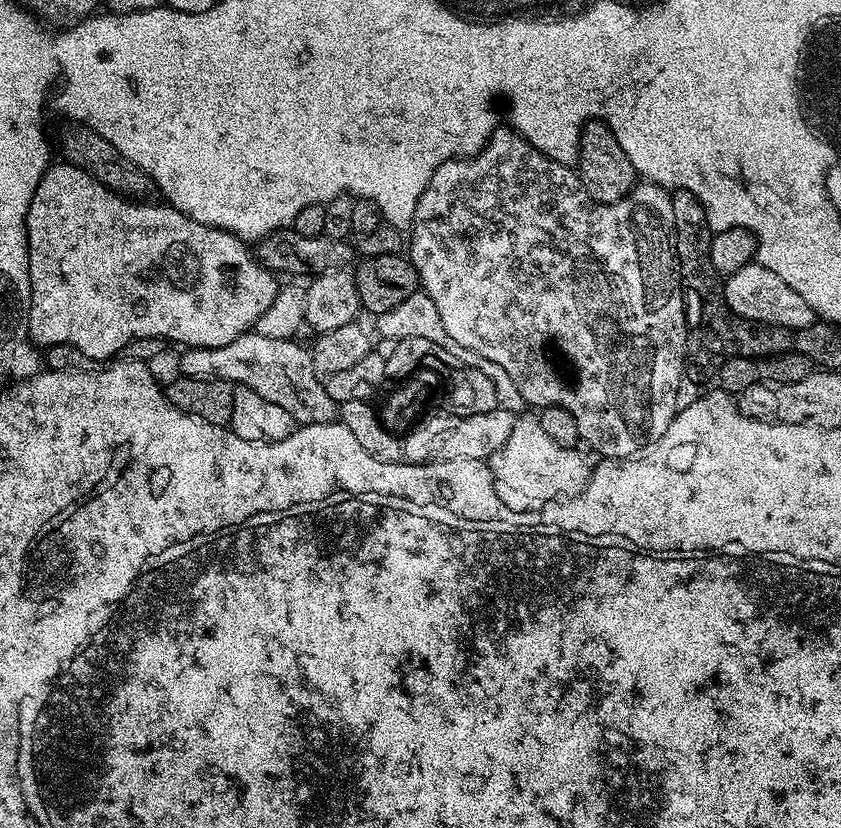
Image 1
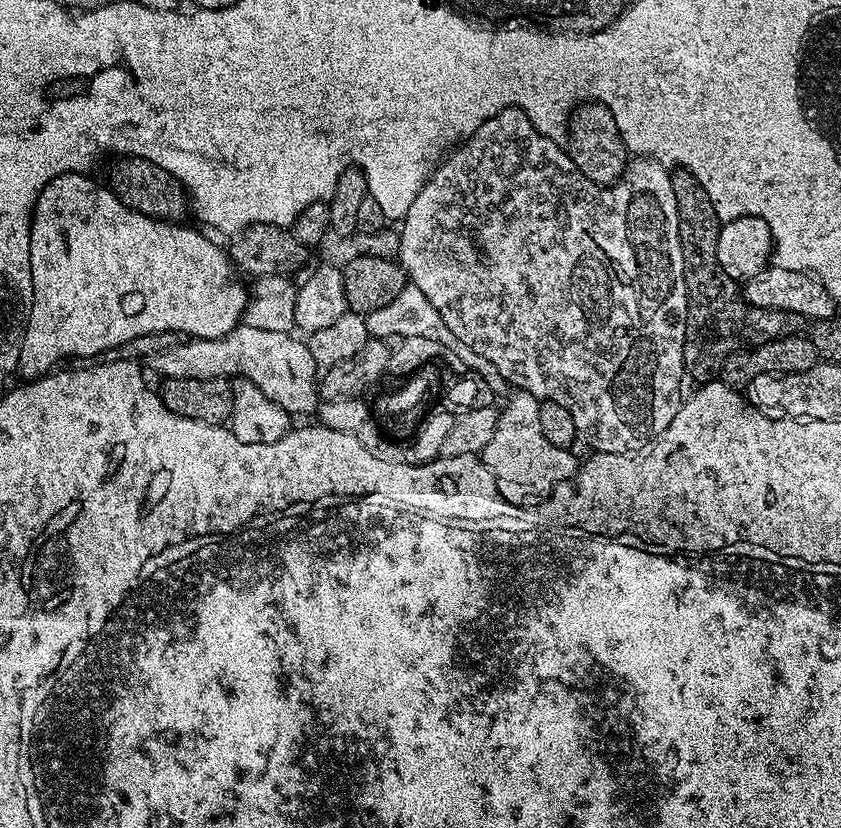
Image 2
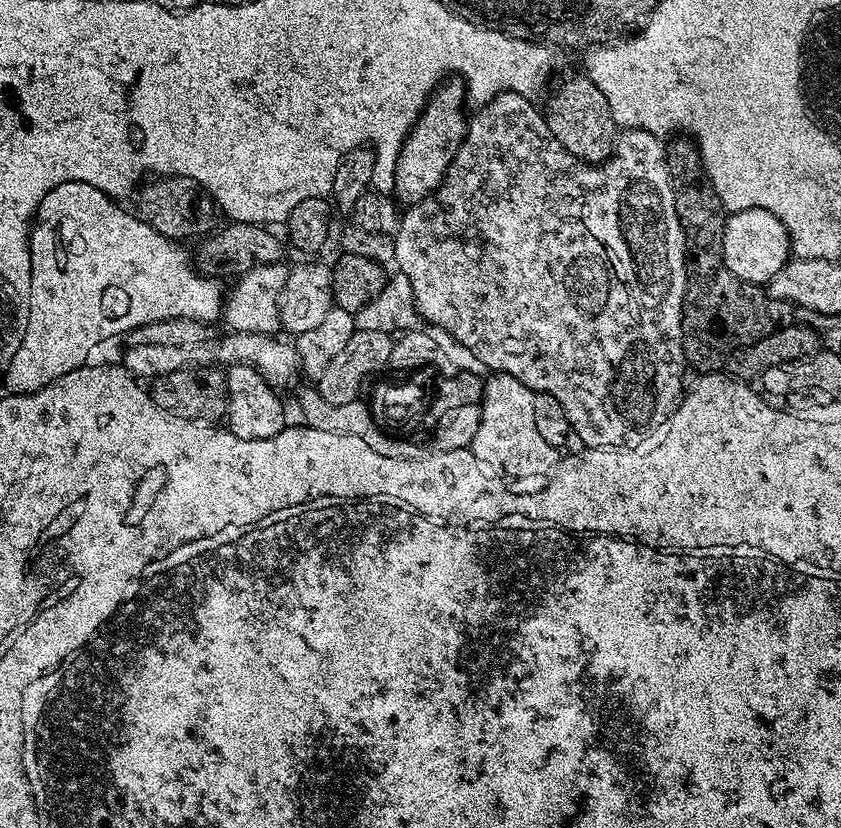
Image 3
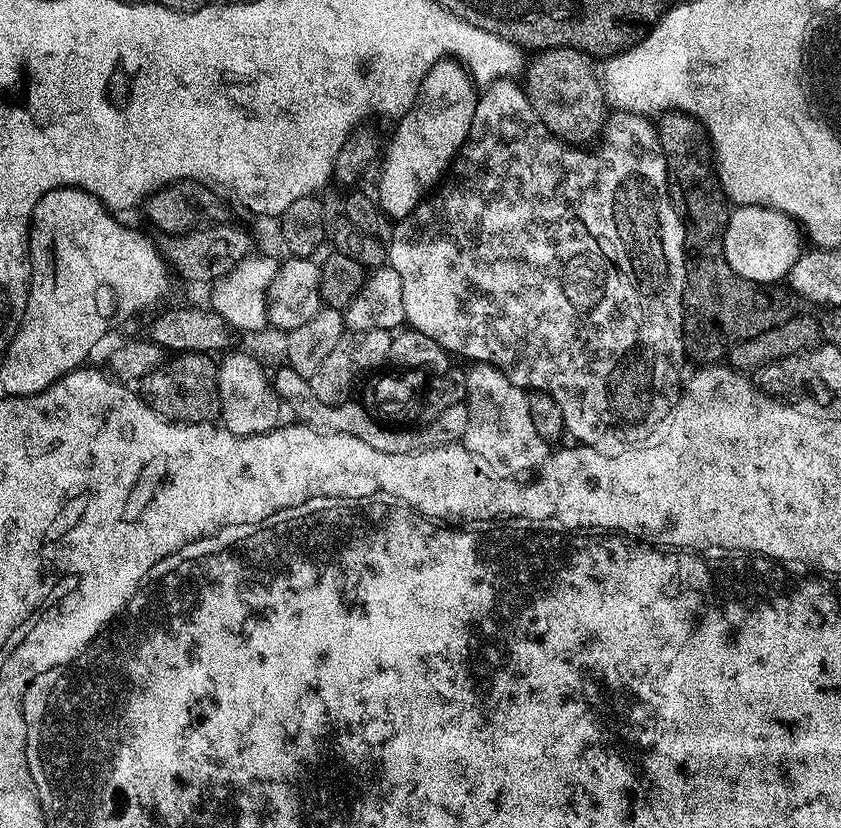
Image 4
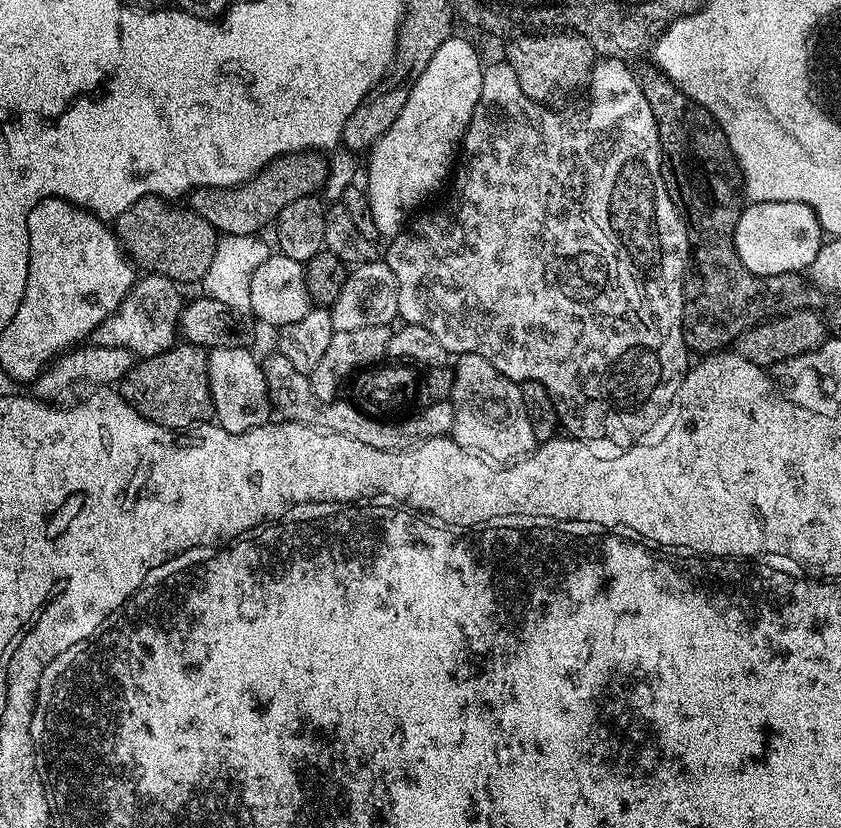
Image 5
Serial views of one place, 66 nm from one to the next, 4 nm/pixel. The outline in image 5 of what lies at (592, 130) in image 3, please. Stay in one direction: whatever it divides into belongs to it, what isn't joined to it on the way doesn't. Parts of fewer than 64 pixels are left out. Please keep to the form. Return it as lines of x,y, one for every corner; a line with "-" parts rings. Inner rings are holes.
535,34
520,35
513,35
509,39
513,40
508,44
506,62
512,67
514,74
519,75
518,86
522,86
522,94
539,104
556,106
559,105
559,100
580,92
576,84
584,80
591,60
591,52
584,40
566,36
539,40

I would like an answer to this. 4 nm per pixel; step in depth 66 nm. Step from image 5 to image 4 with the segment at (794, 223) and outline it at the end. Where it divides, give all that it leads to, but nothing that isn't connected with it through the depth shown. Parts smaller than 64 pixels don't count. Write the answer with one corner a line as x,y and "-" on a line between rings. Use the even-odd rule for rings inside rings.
753,204
733,207
728,213
728,225
724,231
726,262
730,262
730,270
734,270
734,274
738,274
750,282
761,286
775,285
787,277
794,266
794,262
800,256
802,251
800,236
802,240
801,225
784,212
779,212
773,208
754,206

